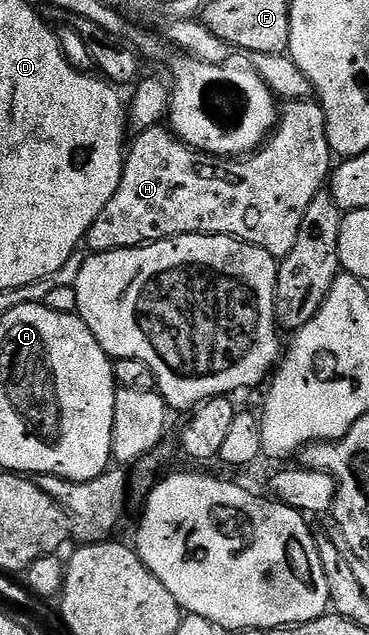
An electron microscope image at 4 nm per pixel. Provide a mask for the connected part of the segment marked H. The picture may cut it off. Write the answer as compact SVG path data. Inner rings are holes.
M315 99L283 101L271 136L242 159L201 153L190 145L184 145L173 136L170 128L162 124L134 134L133 140L135 142L132 145L130 142L126 150L121 183L113 199L105 203L105 211L97 215L93 227L89 227L87 232L85 245L91 253L136 249L139 245L150 245L152 241L177 235L212 233L218 237L235 237L269 251L273 258L281 259L293 251L297 231L301 231L301 219L305 219L305 211L309 203L313 203L313 195L328 184L333 172L333 154L325 135L325 115Z

